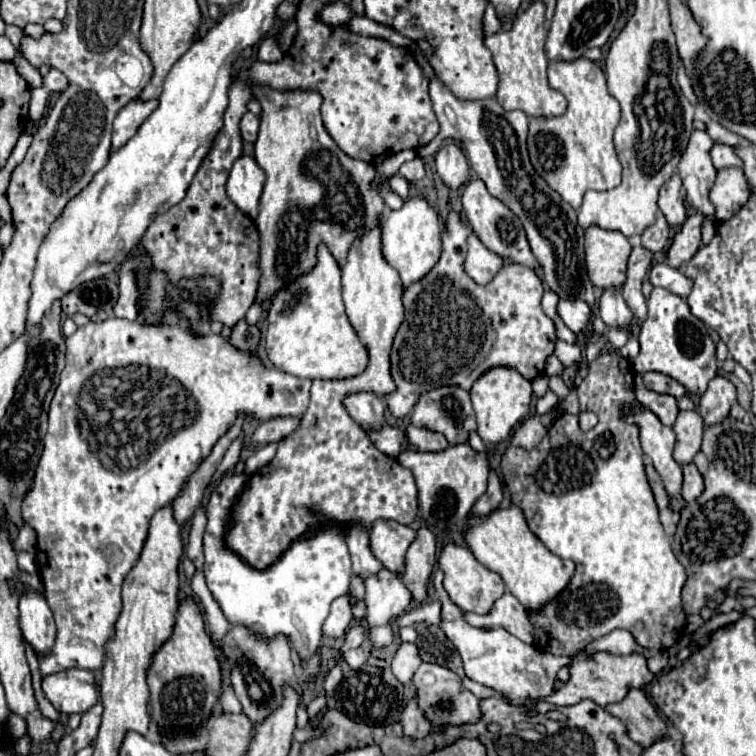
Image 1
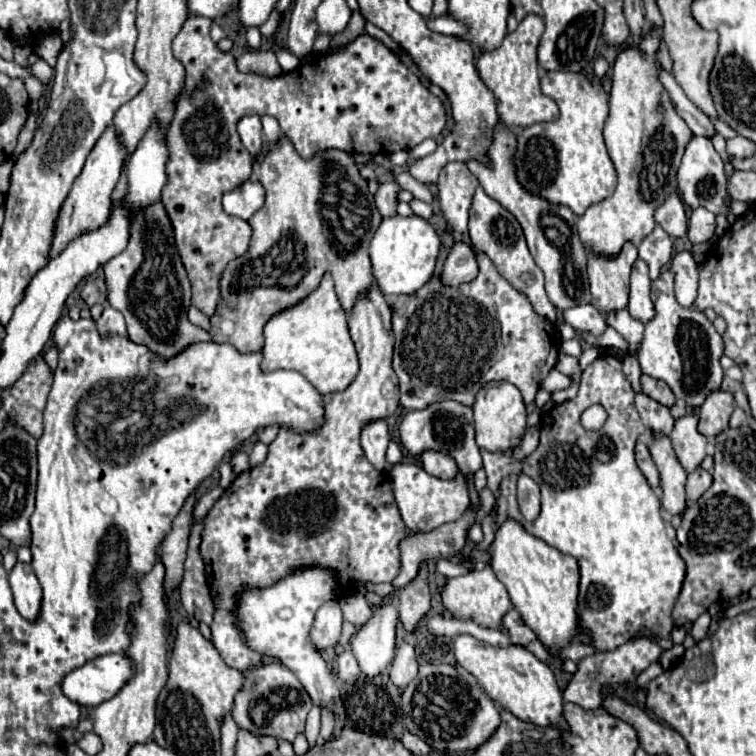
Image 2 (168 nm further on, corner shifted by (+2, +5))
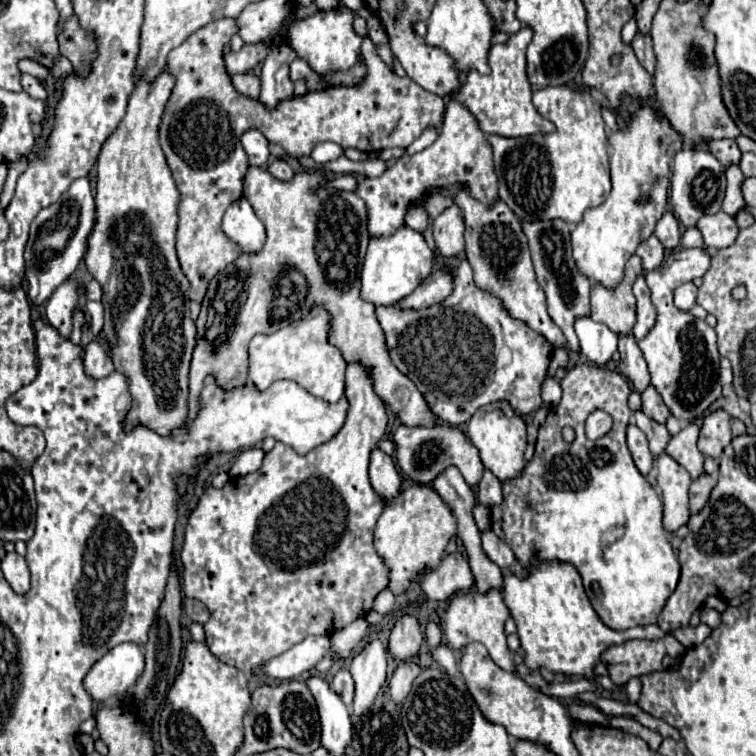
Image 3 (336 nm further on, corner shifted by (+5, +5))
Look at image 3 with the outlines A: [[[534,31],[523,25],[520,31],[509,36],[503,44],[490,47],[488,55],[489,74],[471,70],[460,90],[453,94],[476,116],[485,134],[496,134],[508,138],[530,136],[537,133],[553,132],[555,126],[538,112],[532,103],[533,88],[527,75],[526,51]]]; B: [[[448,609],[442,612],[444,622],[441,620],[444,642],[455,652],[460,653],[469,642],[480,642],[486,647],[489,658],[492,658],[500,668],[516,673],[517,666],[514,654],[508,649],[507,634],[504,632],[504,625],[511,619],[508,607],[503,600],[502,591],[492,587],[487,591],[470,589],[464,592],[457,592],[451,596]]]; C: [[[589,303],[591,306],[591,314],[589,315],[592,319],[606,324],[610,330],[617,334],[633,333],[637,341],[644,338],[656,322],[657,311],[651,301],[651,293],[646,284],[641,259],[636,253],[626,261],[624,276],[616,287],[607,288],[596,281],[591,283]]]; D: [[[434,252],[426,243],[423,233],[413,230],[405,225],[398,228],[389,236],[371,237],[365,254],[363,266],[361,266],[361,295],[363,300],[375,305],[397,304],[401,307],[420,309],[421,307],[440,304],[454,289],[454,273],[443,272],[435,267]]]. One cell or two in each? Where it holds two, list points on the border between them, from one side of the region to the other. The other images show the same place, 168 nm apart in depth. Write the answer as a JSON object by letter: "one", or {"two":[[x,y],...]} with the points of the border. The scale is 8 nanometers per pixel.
{"A":"one","B":"one","C":{"two":[[643,273],[640,273],[632,283],[635,298],[635,322],[632,332]]},"D":{"two":[[435,267],[410,293],[397,302]]}}

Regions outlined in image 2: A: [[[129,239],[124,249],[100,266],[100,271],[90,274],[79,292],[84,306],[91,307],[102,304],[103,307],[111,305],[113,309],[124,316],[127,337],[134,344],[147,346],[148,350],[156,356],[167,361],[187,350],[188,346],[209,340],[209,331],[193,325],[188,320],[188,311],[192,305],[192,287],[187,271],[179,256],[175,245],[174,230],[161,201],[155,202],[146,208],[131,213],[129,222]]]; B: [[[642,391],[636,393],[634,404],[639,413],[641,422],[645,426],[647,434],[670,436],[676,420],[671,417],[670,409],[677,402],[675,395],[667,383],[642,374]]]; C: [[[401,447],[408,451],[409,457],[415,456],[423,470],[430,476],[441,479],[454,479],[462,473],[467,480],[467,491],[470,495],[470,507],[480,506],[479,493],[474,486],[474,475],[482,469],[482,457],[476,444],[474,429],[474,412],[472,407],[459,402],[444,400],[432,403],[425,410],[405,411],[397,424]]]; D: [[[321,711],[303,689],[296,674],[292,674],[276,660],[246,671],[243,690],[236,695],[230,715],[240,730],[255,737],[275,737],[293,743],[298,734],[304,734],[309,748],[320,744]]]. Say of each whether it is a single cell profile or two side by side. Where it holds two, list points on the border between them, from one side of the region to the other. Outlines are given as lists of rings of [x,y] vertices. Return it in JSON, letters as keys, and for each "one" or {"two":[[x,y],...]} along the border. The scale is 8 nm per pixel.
{"A":{"two":[[100,271],[106,284],[106,301],[108,304]]},"B":{"two":[[641,391],[656,401],[670,408]]},"C":{"two":[[418,459],[427,449],[438,450],[448,455],[456,463],[460,472]]},"D":{"two":[[313,704],[305,720],[304,733]]}}

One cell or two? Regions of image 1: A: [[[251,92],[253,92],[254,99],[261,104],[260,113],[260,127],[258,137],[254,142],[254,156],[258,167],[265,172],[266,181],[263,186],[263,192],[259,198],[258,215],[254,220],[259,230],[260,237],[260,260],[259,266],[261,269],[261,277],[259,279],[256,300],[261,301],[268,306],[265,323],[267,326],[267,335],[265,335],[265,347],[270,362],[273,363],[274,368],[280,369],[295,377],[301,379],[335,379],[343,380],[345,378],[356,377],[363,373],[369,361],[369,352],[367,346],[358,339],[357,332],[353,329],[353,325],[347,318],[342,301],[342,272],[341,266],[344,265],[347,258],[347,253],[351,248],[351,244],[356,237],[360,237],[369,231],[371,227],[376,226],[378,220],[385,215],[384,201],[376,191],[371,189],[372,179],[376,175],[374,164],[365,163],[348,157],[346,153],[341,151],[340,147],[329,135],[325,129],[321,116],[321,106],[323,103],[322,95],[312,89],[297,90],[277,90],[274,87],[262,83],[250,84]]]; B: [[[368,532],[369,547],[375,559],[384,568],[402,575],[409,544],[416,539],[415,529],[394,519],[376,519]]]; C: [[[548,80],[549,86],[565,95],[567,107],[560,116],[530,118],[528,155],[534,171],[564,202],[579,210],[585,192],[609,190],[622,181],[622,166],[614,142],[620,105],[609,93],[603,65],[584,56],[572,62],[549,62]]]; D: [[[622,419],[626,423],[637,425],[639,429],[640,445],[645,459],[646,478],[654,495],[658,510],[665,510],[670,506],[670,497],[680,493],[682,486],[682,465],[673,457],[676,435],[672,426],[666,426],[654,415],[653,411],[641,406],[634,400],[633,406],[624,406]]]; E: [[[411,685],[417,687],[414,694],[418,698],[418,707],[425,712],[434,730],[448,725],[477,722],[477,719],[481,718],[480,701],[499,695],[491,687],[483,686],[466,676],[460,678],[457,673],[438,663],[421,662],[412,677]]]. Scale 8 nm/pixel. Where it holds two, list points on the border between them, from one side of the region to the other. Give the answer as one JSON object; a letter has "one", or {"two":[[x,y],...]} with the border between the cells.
{"A":{"two":[[340,266],[322,242],[316,248],[314,263],[305,272],[287,282],[267,304]]},"B":"one","C":"one","D":{"two":[[647,461],[651,463],[659,475],[664,489],[670,496]]},"E":{"two":[[461,678],[462,684],[480,700]]}}

